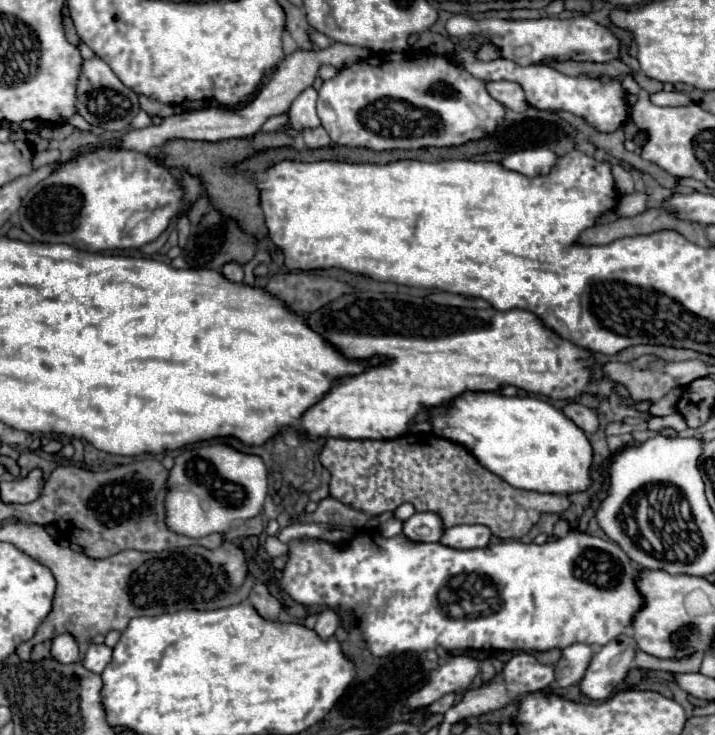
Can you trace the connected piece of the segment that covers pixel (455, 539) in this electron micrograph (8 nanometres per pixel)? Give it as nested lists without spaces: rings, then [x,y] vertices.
[[[452,526],[442,534],[440,544],[454,550],[472,550],[488,546],[490,536],[490,530],[484,526]]]

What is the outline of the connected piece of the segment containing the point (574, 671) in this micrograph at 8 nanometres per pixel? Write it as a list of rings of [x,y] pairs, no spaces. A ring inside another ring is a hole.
[[[572,644],[562,650],[562,658],[556,664],[556,682],[560,688],[568,688],[584,678],[584,672],[594,652],[586,644]]]

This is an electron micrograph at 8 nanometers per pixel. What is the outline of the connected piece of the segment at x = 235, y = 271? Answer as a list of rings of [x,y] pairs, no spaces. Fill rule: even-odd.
[[[228,262],[221,268],[221,272],[233,282],[241,282],[244,279],[243,268],[235,262]]]

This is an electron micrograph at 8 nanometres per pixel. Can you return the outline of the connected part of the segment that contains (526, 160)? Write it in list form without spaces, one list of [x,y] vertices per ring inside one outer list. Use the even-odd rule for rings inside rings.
[[[532,148],[532,150],[520,150],[502,160],[502,164],[508,170],[520,172],[524,176],[546,176],[550,174],[558,164],[558,154],[550,148]]]

